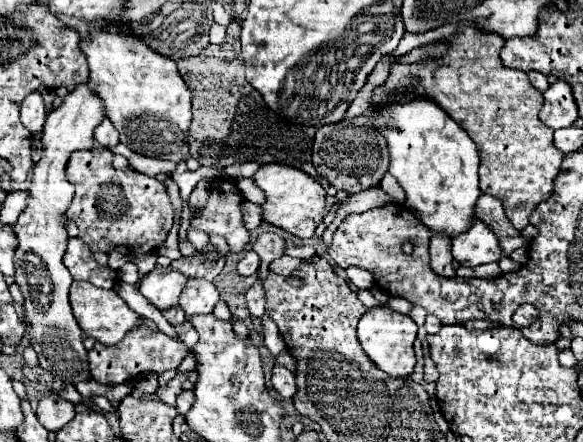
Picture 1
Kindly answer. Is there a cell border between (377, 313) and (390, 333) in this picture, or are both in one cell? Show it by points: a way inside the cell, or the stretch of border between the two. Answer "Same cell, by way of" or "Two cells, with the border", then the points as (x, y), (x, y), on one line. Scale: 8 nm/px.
Same cell, by way of (382, 326)

